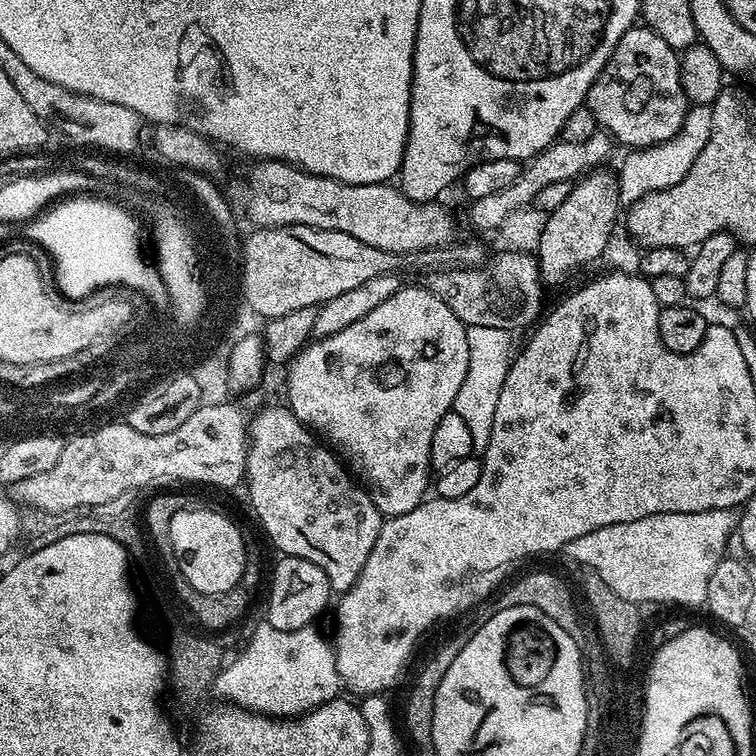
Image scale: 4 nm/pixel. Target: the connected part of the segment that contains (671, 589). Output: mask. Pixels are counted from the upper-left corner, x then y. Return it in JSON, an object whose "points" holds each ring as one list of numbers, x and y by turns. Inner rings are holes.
{"points":[[731,508,706,510,705,512,659,512,650,518,638,518,638,522,622,522,614,526,602,526,602,530,590,530,582,538,574,538,562,550,581,569,597,571,603,579,623,599,632,600,639,606,652,604,700,604,706,601,706,586,714,566,725,559,728,539,737,531,738,516]]}

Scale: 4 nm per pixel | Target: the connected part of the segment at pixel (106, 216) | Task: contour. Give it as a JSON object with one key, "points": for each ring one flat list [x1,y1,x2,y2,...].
{"points":[[68,198,49,207,39,217,40,244,52,255,56,263,56,276,62,283,72,280,71,295,88,298,96,294,104,281,128,281,140,284,152,299,164,301,164,289,160,284,160,269,155,263,147,264,140,253,142,237,133,225,130,212,92,204,85,198]]}

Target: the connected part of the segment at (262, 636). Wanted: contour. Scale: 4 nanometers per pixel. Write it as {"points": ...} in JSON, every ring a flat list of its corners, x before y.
{"points":[[260,622,260,625,253,630,248,645,229,664,227,661,221,667,216,675,214,692,220,695,221,701,235,707,277,718,303,716,305,712,311,712,313,708,320,708,323,704,337,699,341,695,342,685,336,669,334,648,329,637,327,640,318,629,319,627,309,626,302,630,274,630,274,626]]}

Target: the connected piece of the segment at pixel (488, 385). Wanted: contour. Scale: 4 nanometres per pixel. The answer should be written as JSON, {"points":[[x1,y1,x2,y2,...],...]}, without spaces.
{"points":[[494,326,468,328,470,358,466,366,466,378,462,378,462,386,458,386,452,411,466,421,466,427,470,429,472,451,476,454,482,454,488,449,490,434,494,434,494,414,498,407,498,397,502,395,502,382,506,382,506,374,514,359,512,339,513,333,494,330]]}

